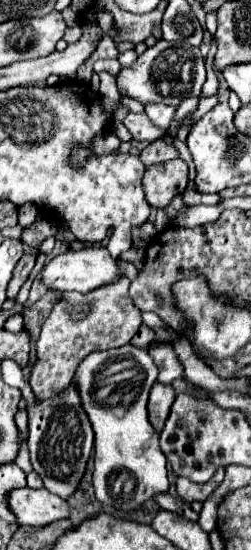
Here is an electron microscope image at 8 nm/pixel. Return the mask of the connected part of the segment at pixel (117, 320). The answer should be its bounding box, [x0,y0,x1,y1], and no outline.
[28,276,142,402]

